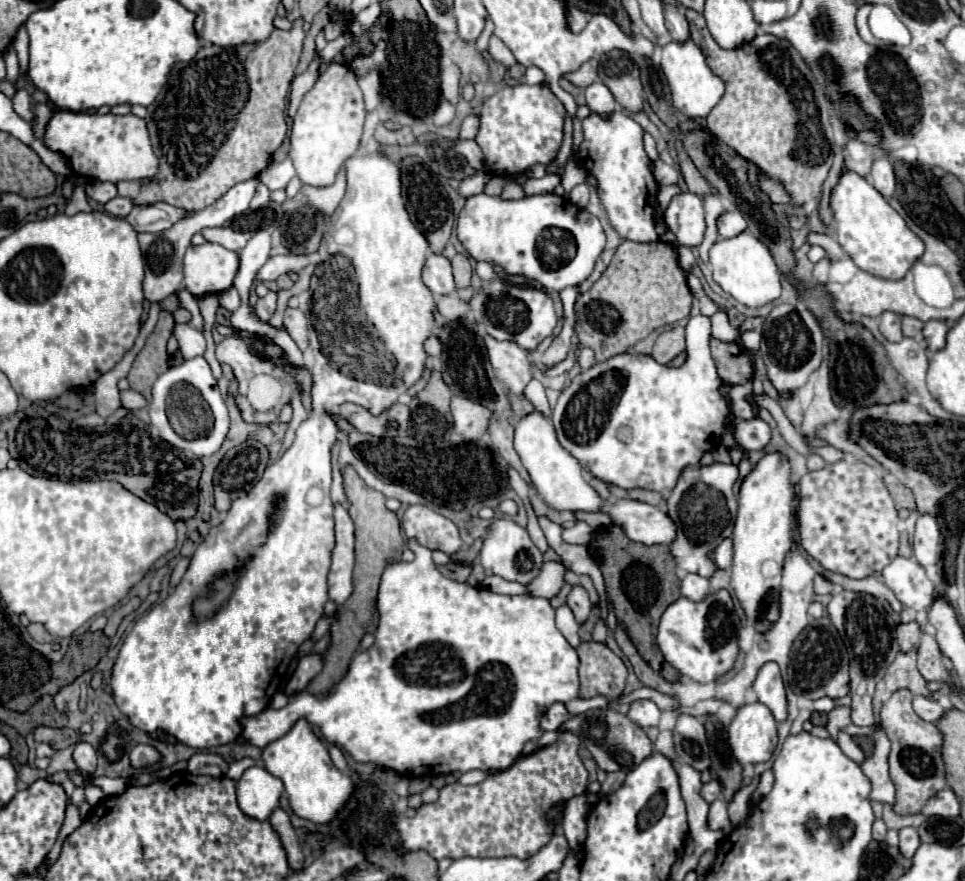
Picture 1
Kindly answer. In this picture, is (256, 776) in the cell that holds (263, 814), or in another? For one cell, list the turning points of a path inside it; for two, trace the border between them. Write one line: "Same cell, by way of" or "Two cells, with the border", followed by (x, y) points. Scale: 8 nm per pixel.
Same cell, by way of (259, 795)

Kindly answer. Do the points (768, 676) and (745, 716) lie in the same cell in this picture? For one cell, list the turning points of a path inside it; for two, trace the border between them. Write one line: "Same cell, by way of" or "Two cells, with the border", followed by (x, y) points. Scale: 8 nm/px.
Two cells, with the border (755, 699), (757, 701), (762, 702), (762, 704), (765, 704), (768, 708), (770, 708), (772, 714), (774, 715), (774, 718), (777, 720), (777, 723)

